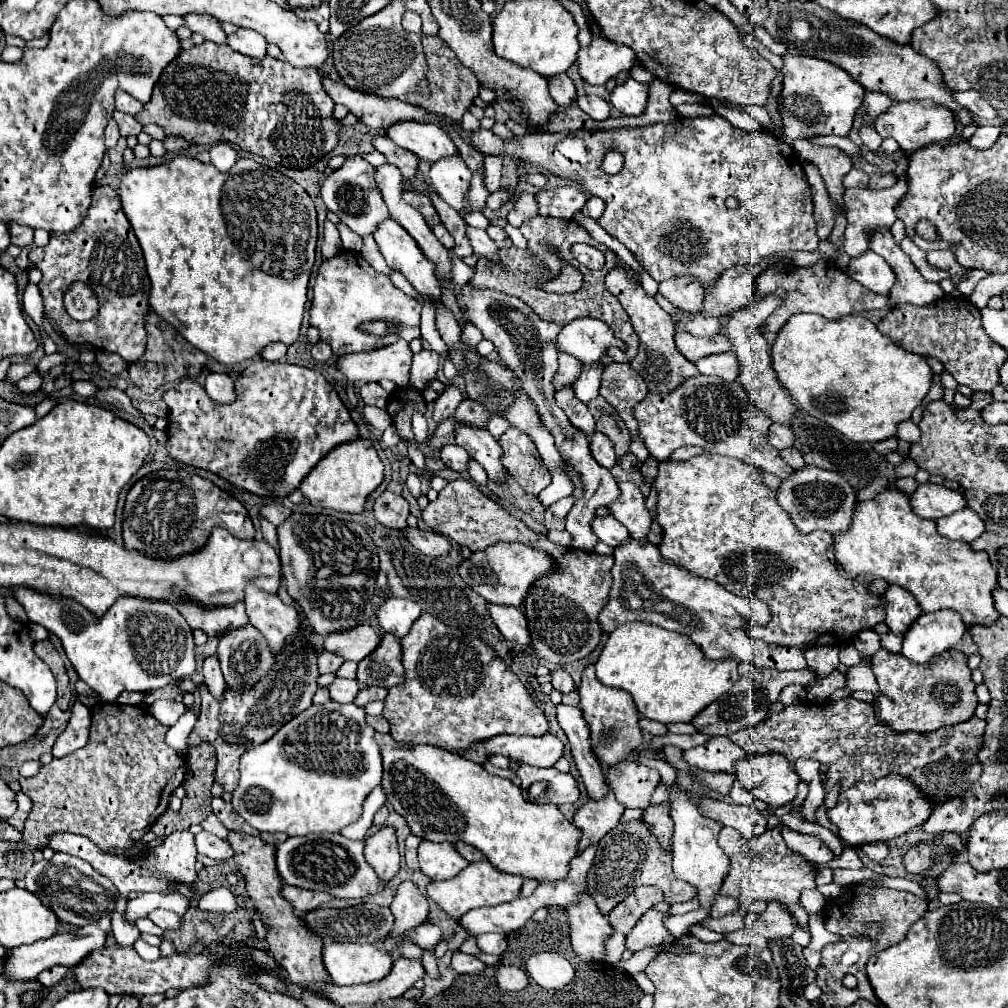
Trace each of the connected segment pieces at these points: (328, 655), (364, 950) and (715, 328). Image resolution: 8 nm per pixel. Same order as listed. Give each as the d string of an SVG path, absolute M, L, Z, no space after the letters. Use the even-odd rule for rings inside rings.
M322 650L320 656L318 656L318 670L320 670L320 674L328 674L328 672L334 674L342 664L344 664L344 658L334 654L334 652Z
M324 942L324 966L338 986L368 984L386 978L392 970L392 956L376 944Z
M698 316L698 318L692 318L690 322L686 322L686 330L694 336L700 336L700 338L712 338L712 336L720 334L722 324L718 318Z

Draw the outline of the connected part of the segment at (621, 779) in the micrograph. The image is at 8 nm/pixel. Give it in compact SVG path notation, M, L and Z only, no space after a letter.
M618 762L606 772L608 786L624 808L648 808L660 774L638 762Z

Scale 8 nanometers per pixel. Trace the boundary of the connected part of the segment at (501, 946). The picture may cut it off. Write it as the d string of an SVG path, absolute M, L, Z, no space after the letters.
M478 934L478 946L486 954L500 956L506 950L506 936L504 934Z

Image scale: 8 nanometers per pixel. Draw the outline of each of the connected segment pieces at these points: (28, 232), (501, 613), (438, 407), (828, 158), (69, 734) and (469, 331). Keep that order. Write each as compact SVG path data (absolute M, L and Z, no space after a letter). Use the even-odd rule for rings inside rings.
M10 224L8 230L10 230L12 244L16 244L16 246L20 246L20 248L34 244L34 230L32 230L32 228L20 226L20 224Z
M488 604L488 610L490 618L494 620L502 636L506 636L510 642L530 644L530 634L522 610L518 610L516 606L494 606L494 604Z
M448 386L444 390L444 394L438 396L436 402L434 402L434 414L432 414L432 418L434 418L436 426L438 426L438 422L444 422L446 418L450 418L460 402L462 402L462 394L454 386Z
M800 140L798 144L792 144L792 148L798 152L802 160L810 160L812 164L818 166L828 196L836 204L844 205L843 194L845 192L842 186L842 178L848 170L852 170L852 158L848 158L840 148L834 146L818 146L810 140Z
M74 702L70 708L72 716L66 726L66 730L56 738L52 746L52 756L54 758L64 758L72 754L74 750L80 750L88 742L88 732L90 732L90 708L84 706L82 702Z
M466 324L464 330L462 330L462 344L468 348L468 352L476 354L476 348L478 348L480 340L482 340L482 334L472 324Z

